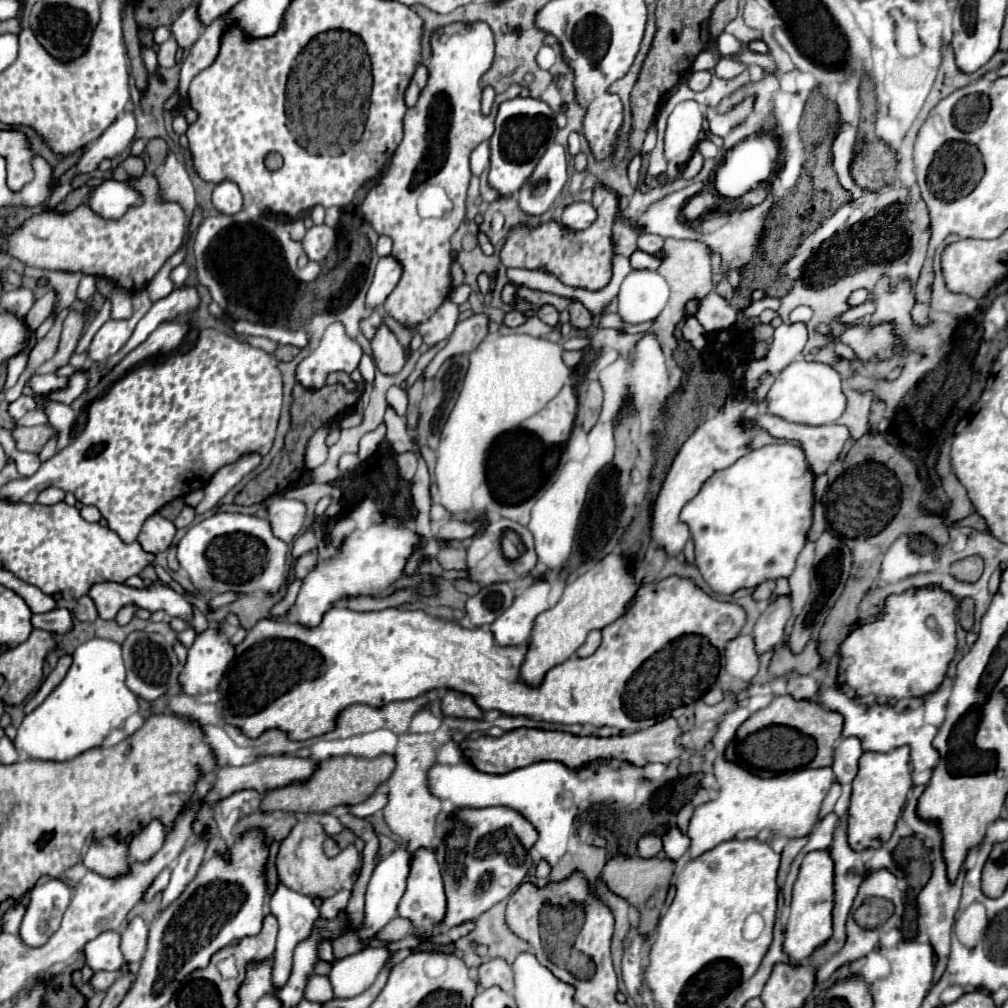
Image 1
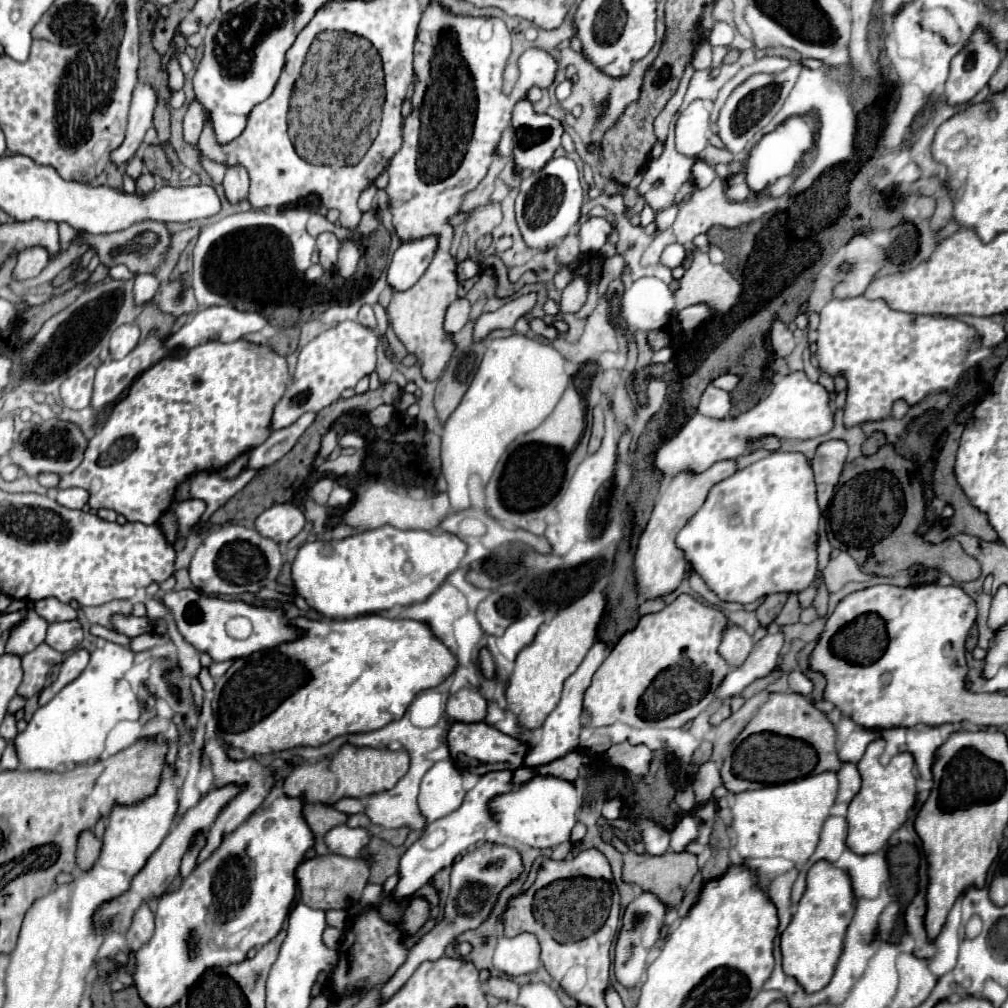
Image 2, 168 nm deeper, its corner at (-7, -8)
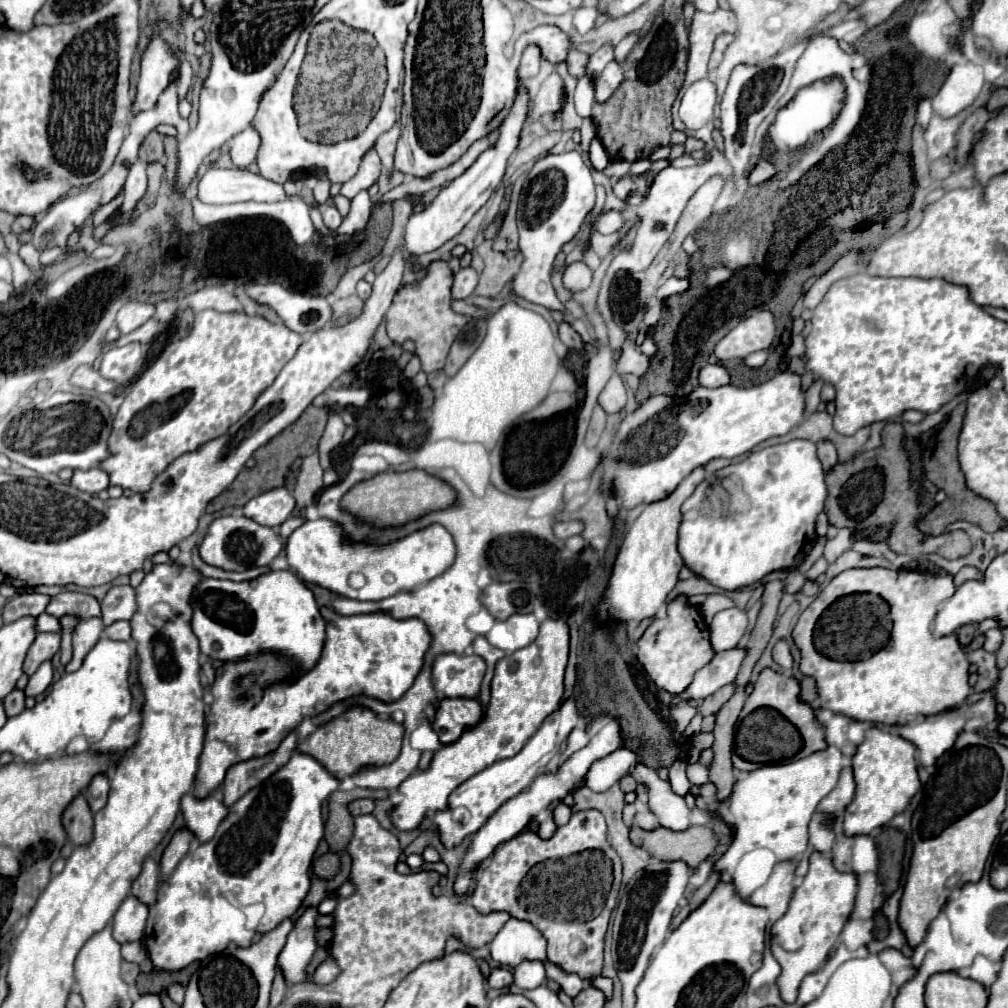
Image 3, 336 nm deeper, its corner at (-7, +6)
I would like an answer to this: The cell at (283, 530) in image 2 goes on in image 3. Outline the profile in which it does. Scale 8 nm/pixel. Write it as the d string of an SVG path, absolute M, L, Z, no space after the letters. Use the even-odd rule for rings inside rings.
M287 488L269 490L243 506L243 514L263 526L277 528L281 526L291 512L295 510L295 498L287 492Z

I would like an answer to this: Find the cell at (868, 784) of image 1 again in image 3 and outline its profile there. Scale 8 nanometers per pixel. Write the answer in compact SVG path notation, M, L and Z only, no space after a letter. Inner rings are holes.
M877 726L865 730L865 740L857 746L853 754L853 774L855 774L855 798L845 808L845 834L871 834L873 828L887 824L895 814L901 814L909 800L919 790L921 782L917 778L917 760L915 746L895 734L883 732Z

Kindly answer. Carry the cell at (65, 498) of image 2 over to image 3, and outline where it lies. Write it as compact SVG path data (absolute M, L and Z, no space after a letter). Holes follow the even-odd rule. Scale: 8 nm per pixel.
M91 468L91 470L75 470L71 476L71 484L79 488L81 492L87 494L97 494L105 488L109 488L107 474L101 468Z

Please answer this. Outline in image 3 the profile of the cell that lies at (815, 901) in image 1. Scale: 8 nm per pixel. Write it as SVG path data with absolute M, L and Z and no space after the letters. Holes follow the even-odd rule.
M813 852L809 858L809 872L803 884L795 890L789 910L771 928L771 950L779 960L783 972L779 976L779 990L785 1002L795 1002L801 980L815 972L831 952L837 936L843 930L845 920L853 910L857 894L857 876L851 872L837 872L831 858L821 852Z

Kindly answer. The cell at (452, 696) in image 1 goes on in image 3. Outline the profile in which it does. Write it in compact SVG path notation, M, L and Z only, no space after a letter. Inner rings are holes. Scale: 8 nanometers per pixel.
M443 654L435 660L435 690L445 698L479 698L485 662L481 656Z

